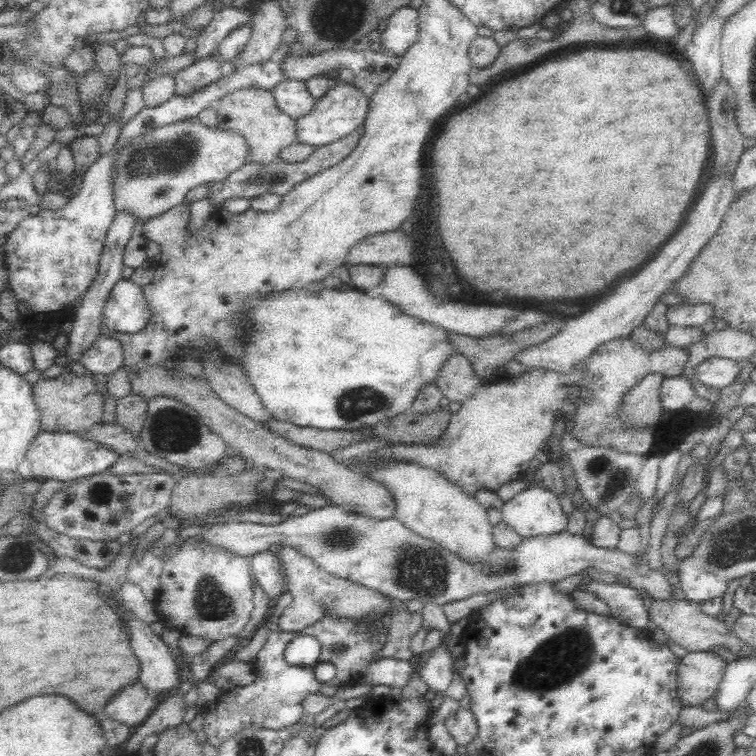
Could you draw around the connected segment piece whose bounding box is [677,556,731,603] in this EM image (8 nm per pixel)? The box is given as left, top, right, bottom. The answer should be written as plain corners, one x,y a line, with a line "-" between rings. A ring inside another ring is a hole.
684,558
678,566
678,577
686,600
701,603
714,597
723,596
730,590
724,579
716,579
714,575
700,571
700,567
690,559

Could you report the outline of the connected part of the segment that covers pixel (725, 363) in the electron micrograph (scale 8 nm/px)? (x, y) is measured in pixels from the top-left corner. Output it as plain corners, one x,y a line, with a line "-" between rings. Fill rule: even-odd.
714,357
700,362
690,375
706,386
722,389
740,378
742,368
742,362
737,360

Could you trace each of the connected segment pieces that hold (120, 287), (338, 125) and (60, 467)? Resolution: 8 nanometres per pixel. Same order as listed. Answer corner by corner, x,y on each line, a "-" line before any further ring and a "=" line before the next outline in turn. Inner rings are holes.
124,278
112,287
101,311
101,322
112,332
124,335
142,332
151,318
141,287
=
336,79
333,88
315,102
310,112
295,119
297,141
314,148
348,136
365,122
369,104
370,100
356,83
348,84
=
40,430
30,443
24,459
31,466
32,478
65,482
106,472
114,466
119,456
113,448
82,437
78,432
54,433

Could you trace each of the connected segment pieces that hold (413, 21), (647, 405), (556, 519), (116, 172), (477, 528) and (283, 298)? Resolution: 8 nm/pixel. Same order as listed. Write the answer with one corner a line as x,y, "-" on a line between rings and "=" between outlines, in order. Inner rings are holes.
403,6
394,10
387,19
388,24
382,30
379,47
388,53
403,55
406,49
418,40
420,32
418,11
=
650,373
644,376
631,392
626,394
622,402
622,416
625,422
632,421
642,427
653,426
662,418
662,399
660,390
666,377
660,373
=
540,485
526,486
501,510
503,521
523,538
552,536
566,531
569,517
558,501
558,494
=
198,115
157,127
123,144
111,166
114,209
117,214
130,215
137,231
152,218
183,204
193,188
218,182
251,160
250,144
240,132
206,126
=
392,464
388,468
374,470
369,476
374,480
382,481
394,493
397,500
396,512
394,512
396,519
401,520
412,531
438,542
444,549
470,565
484,565
499,549
494,541
493,526
487,519
487,510
482,508
475,497
460,490
434,470
422,468
417,464
=
324,287
317,292
306,292
304,288
284,290
284,292
270,292
262,300
248,300
244,304
242,312
234,313
234,320
236,320
238,326
242,322
246,322
246,330
240,330
240,342
242,342
240,344
242,346
240,362
242,362
244,374
248,377
251,387
258,395
267,414
276,420
291,422
296,426
319,428
320,430
350,430
369,427
378,421
405,411
410,408
418,387
426,381
434,381
441,362
448,358
450,354
455,353
454,348
446,340
443,328
412,318
382,297
370,296
367,291
360,289
334,290
333,288
326,289

